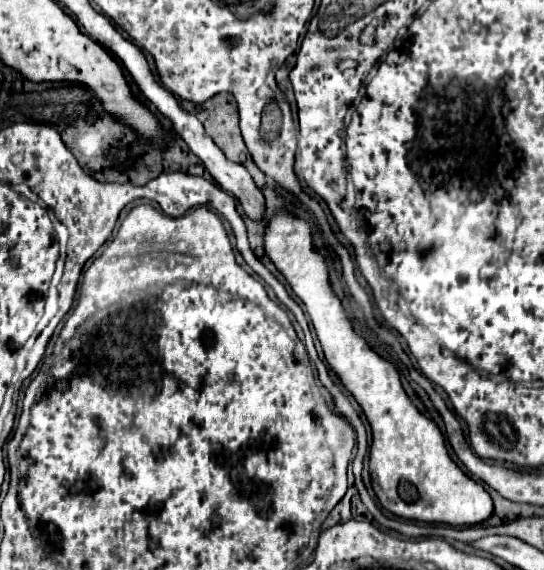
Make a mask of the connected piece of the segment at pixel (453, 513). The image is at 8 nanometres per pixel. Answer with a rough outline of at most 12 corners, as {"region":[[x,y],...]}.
{"region":[[278,210],[264,252],[304,302],[370,428],[380,504],[474,526],[492,500],[398,370],[354,330],[310,224]]}

